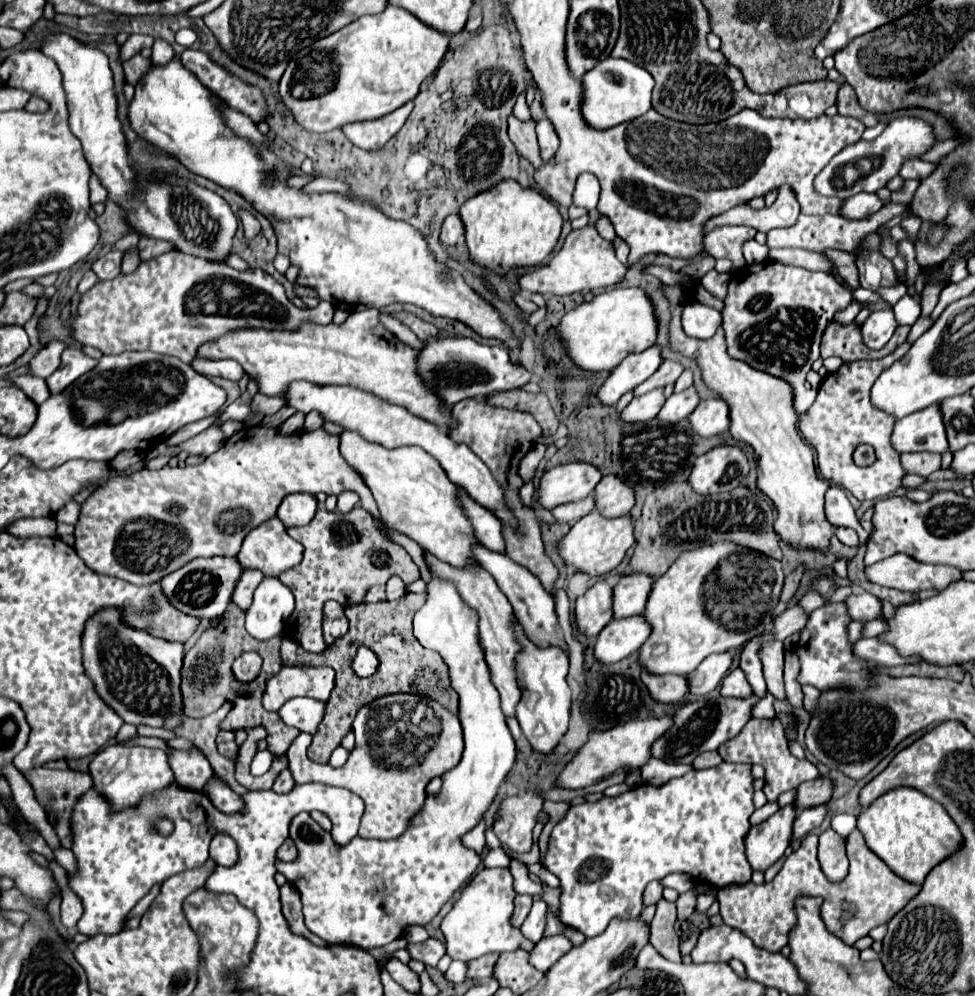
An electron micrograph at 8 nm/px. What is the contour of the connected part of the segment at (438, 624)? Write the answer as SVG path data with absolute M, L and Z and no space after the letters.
M429 566L429 582L427 582L427 602L417 610L413 618L413 634L421 642L421 646L429 650L437 650L449 666L451 686L459 694L459 720L465 734L465 752L461 762L443 774L443 788L437 796L427 796L423 810L411 820L409 830L395 840L365 840L355 836L347 846L337 846L331 840L331 834L325 832L307 812L301 812L291 820L289 836L293 838L299 858L295 862L277 860L277 872L281 872L287 882L291 882L303 902L305 926L323 938L329 944L353 944L363 950L373 950L387 946L397 940L403 932L403 926L419 924L425 926L431 922L441 906L475 874L481 864L481 856L461 844L461 836L469 832L491 806L503 778L515 764L515 742L507 728L505 716L499 706L499 692L491 684L491 672L487 662L483 660L483 646L479 644L477 632L477 612L469 608L451 580L439 578Z

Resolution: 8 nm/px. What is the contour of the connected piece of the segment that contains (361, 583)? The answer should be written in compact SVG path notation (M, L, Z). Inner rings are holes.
M359 506L349 514L319 510L307 526L287 528L287 532L291 538L305 546L305 552L303 560L289 572L283 572L279 580L289 586L295 596L295 612L291 614L289 638L301 644L301 648L307 652L323 652L327 648L321 632L321 612L327 600L345 602L343 606L357 604L363 600L369 586L385 584L389 576L397 574L405 582L419 578L419 568L411 556L399 544L387 540L377 528L373 516Z

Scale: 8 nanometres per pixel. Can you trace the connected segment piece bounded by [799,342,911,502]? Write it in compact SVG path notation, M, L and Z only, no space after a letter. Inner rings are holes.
M909 342L901 344L893 354L881 360L855 360L845 362L837 372L829 374L817 392L813 406L799 416L799 430L805 440L815 448L819 458L819 472L825 480L849 490L857 500L875 500L887 496L903 486L905 472L899 464L899 452L891 446L891 432L895 424L895 416L887 416L879 412L869 398L869 390L879 374L889 368L893 362L903 358L903 354L911 348ZM867 442L877 450L877 462L869 468L855 468L853 448L857 444Z

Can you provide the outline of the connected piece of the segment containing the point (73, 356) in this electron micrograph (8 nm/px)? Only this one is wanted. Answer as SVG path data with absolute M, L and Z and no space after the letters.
M65 350L61 354L61 366L45 380L51 394L63 392L71 382L75 382L81 374L89 372L97 360L83 354L83 350Z

